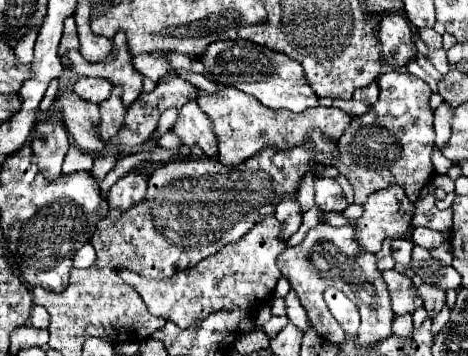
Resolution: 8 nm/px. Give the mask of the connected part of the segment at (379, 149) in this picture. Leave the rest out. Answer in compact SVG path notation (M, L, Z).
M390 71L390 73L380 75L378 83L380 83L380 99L370 107L370 111L366 115L352 119L350 129L338 141L340 155L336 159L330 159L322 153L314 153L314 159L320 163L330 161L330 165L336 165L346 175L346 179L354 187L354 197L356 197L354 203L358 203L358 205L364 205L364 201L370 193L390 187L390 185L400 185L406 191L406 195L410 197L410 201L418 201L420 191L428 185L428 181L434 173L434 167L430 161L430 155L434 149L434 127L432 127L432 109L428 103L432 89L422 79L418 79L410 73L400 73L400 71Z

